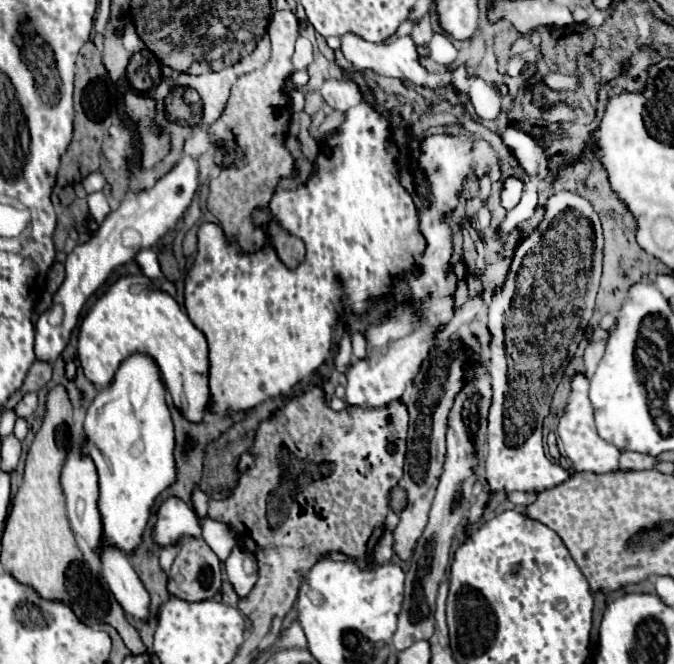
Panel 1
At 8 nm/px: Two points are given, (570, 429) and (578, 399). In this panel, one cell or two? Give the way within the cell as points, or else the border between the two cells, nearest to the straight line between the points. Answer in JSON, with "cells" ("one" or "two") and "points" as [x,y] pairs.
{"cells":"one","points":[[575,414]]}

